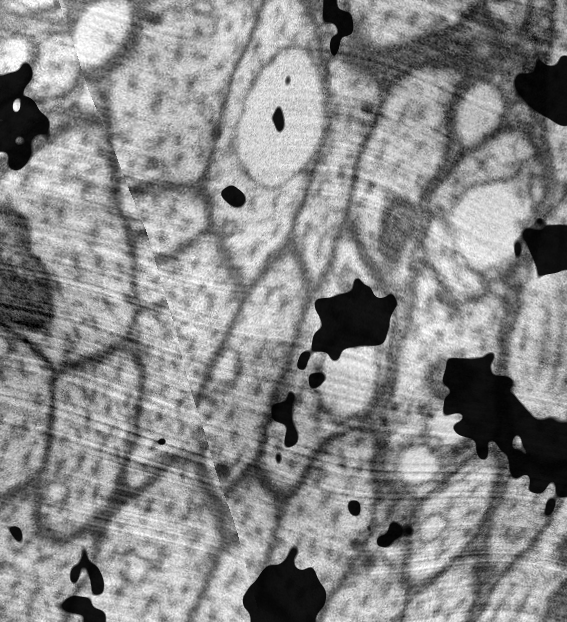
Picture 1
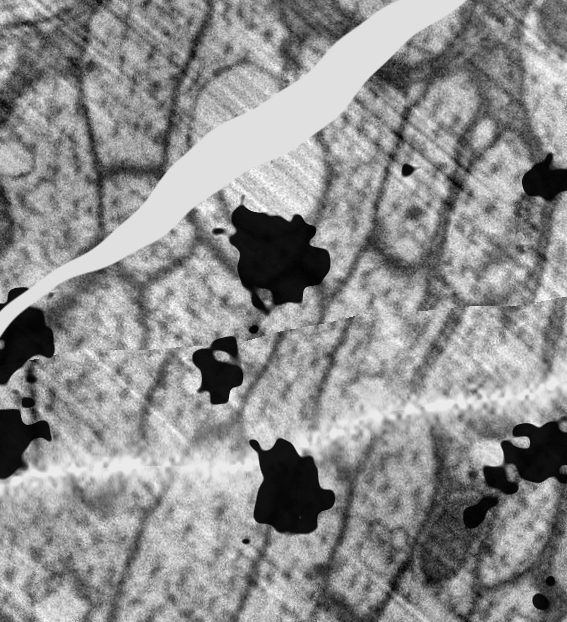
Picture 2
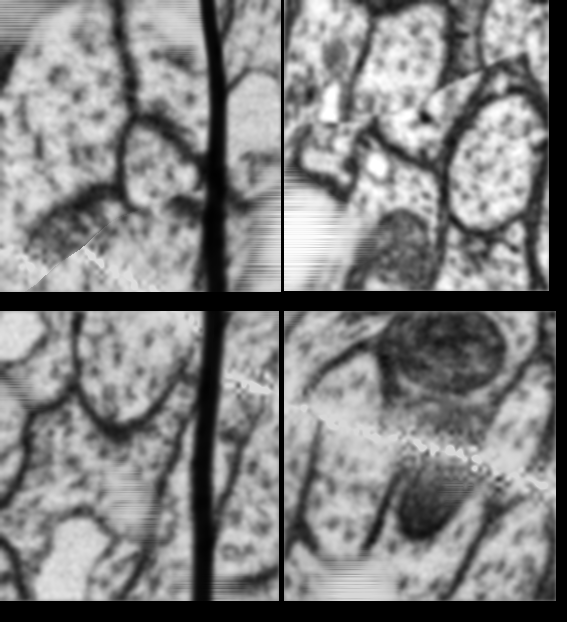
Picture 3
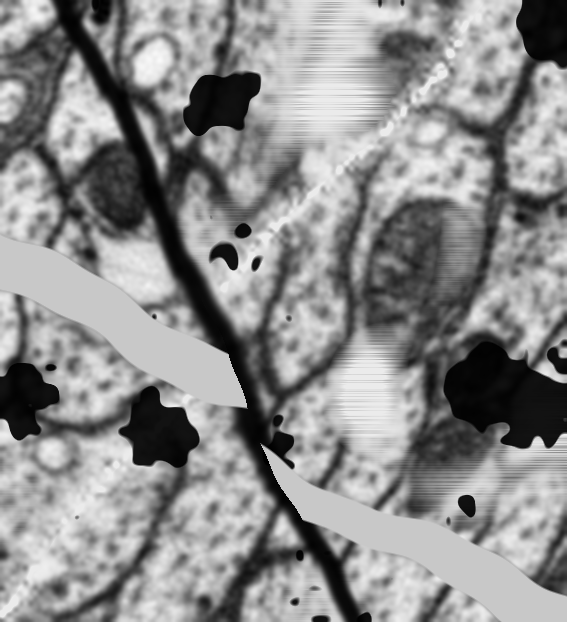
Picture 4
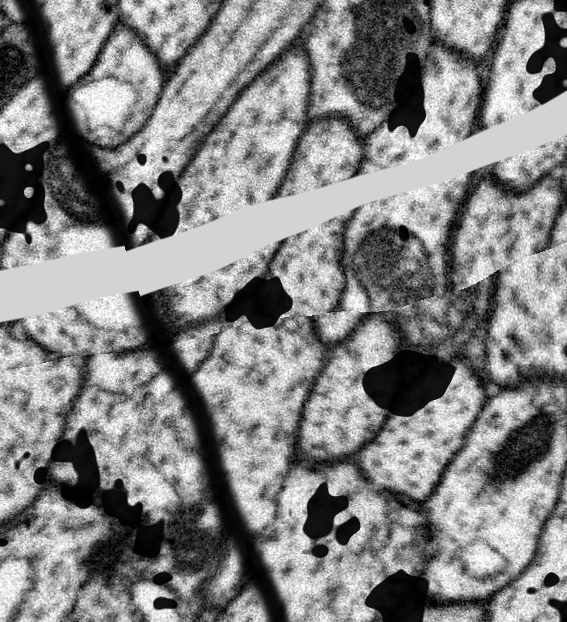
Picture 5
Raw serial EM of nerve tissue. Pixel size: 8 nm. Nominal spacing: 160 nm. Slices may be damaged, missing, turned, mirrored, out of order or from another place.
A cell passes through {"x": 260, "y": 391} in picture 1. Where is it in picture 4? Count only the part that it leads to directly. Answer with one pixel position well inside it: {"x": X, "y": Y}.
{"x": 310, "y": 321}

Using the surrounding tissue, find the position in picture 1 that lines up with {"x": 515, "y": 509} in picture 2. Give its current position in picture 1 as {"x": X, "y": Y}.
{"x": 474, "y": 469}

